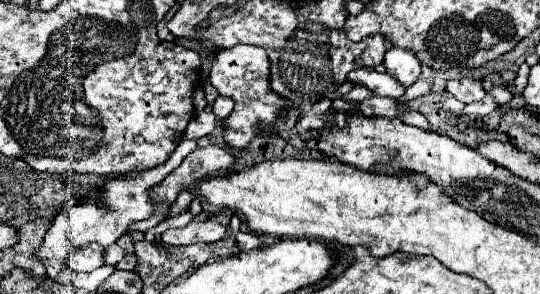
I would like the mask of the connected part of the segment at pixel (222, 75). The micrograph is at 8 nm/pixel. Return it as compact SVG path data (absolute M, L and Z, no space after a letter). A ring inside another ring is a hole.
M239 45L231 49L221 49L213 61L209 83L219 91L219 95L225 95L235 101L235 109L231 111L231 115L221 121L223 143L231 149L245 149L261 127L275 127L277 131L291 131L299 121L301 111L291 101L287 101L285 97L277 95L271 89L269 59L267 59L265 49L261 47ZM281 113L285 113L285 117L279 117Z

